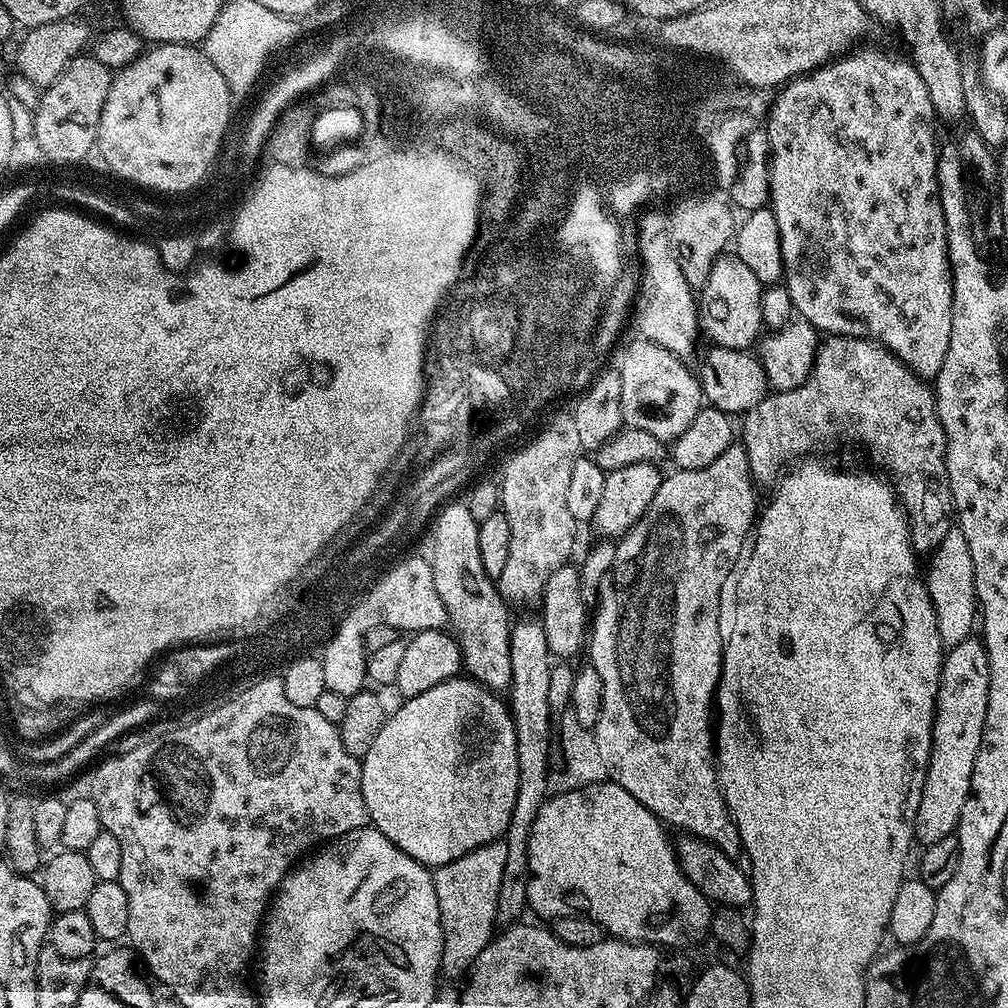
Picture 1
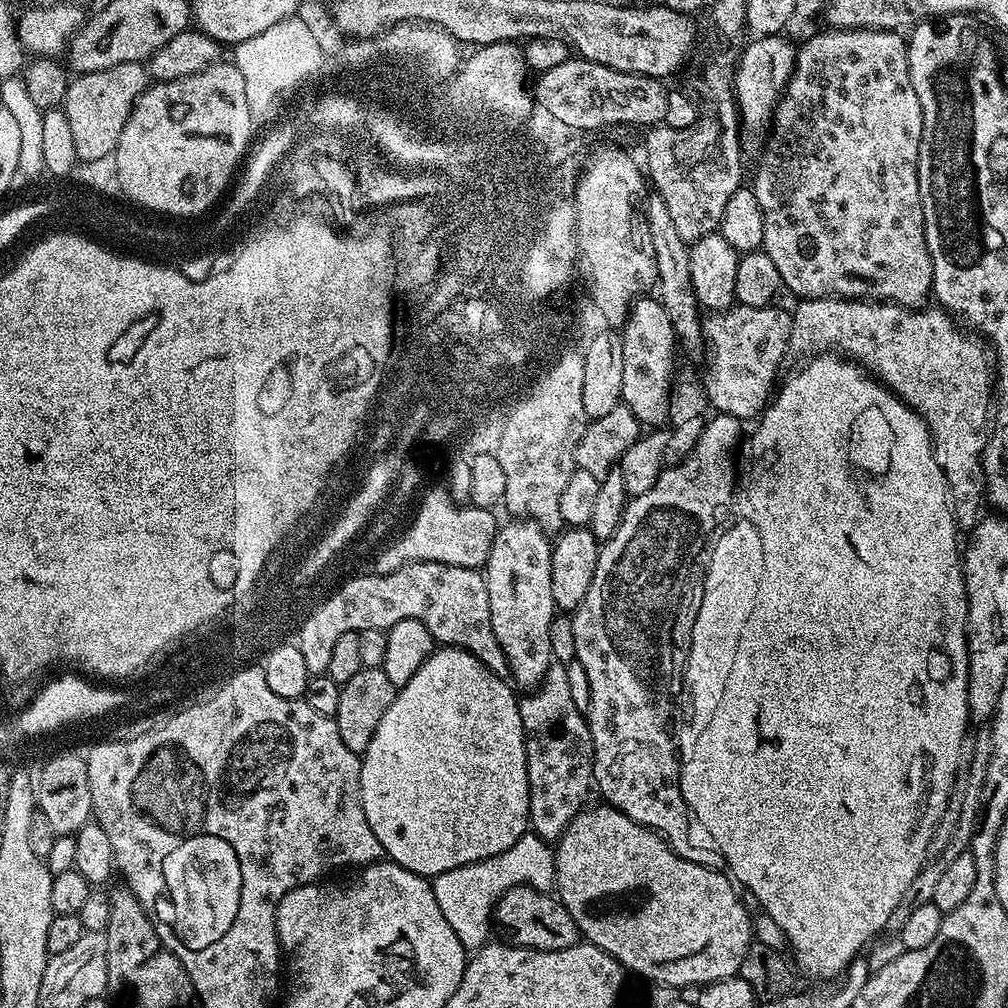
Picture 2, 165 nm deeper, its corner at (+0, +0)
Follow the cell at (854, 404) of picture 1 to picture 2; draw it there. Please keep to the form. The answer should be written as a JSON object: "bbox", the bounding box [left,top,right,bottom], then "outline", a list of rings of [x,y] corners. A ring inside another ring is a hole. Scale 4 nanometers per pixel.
{"bbox":[788,296,994,530],"outline":[[[842,296],[800,300],[797,305],[797,308],[791,309],[792,329],[788,339],[791,355],[811,358],[835,354],[847,358],[885,384],[888,391],[893,392],[903,404],[913,408],[924,419],[932,435],[937,460],[952,490],[957,525],[965,530],[975,528],[982,519],[980,507],[986,504],[982,457],[986,433],[990,428],[990,409],[994,404],[994,360],[985,341],[979,335],[969,334],[958,326],[957,321],[939,306],[904,308],[901,304],[846,300]]]}

